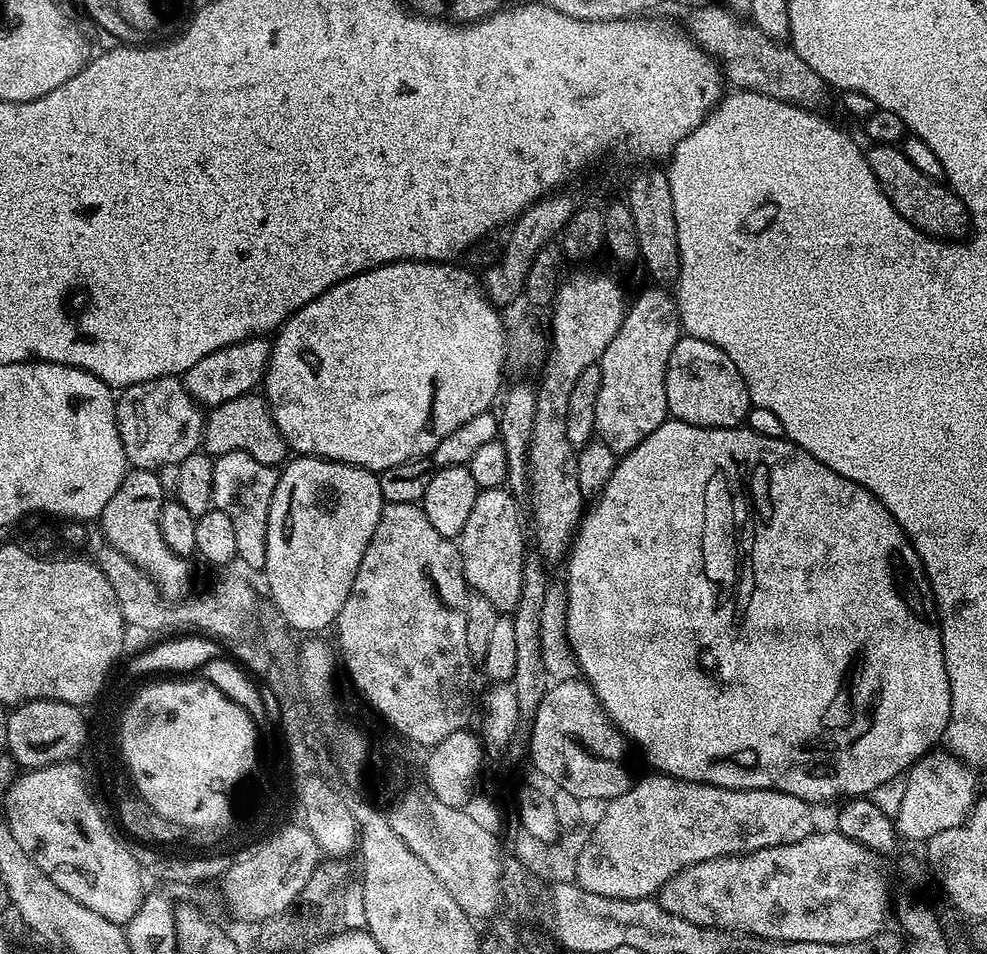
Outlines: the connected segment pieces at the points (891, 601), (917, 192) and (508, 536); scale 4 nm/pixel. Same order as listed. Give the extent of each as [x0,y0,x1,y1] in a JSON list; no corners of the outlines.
[[566,418,950,802],[867,143,970,238],[458,487,526,614]]

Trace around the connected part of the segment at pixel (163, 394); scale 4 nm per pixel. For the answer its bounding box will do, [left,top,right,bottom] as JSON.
[116,376,206,470]

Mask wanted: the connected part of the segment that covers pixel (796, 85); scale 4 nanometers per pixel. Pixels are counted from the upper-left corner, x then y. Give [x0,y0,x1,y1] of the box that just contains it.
[687,2,822,106]

